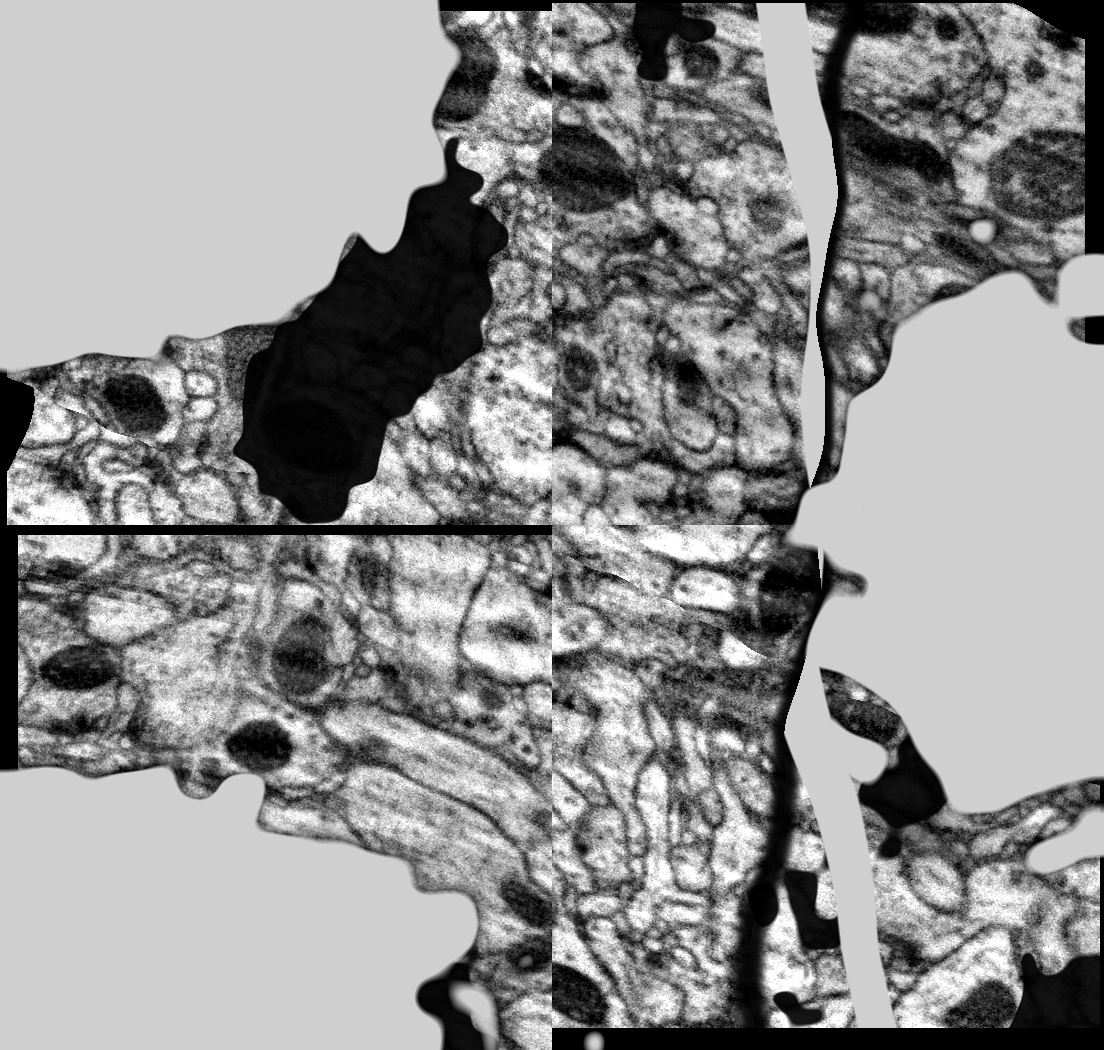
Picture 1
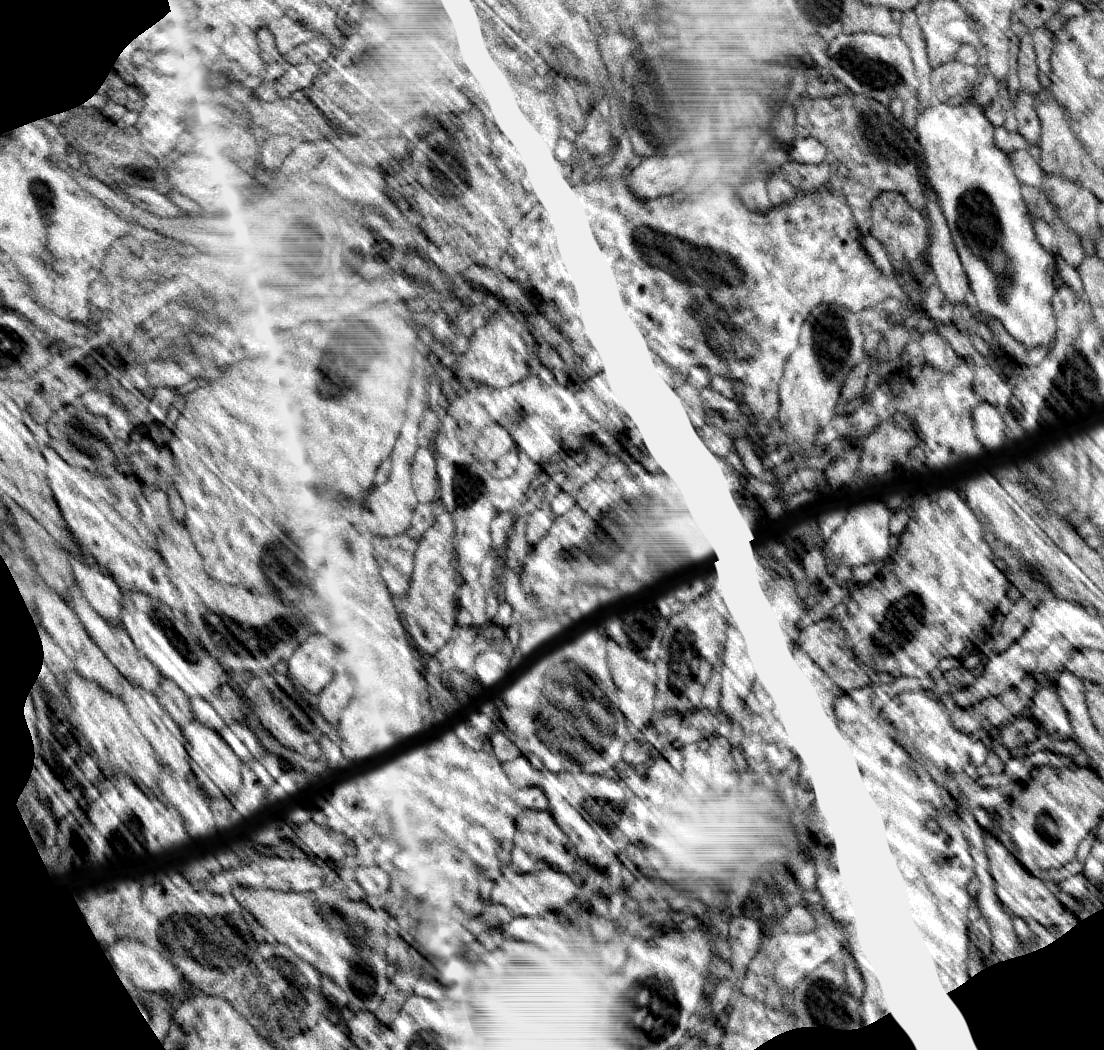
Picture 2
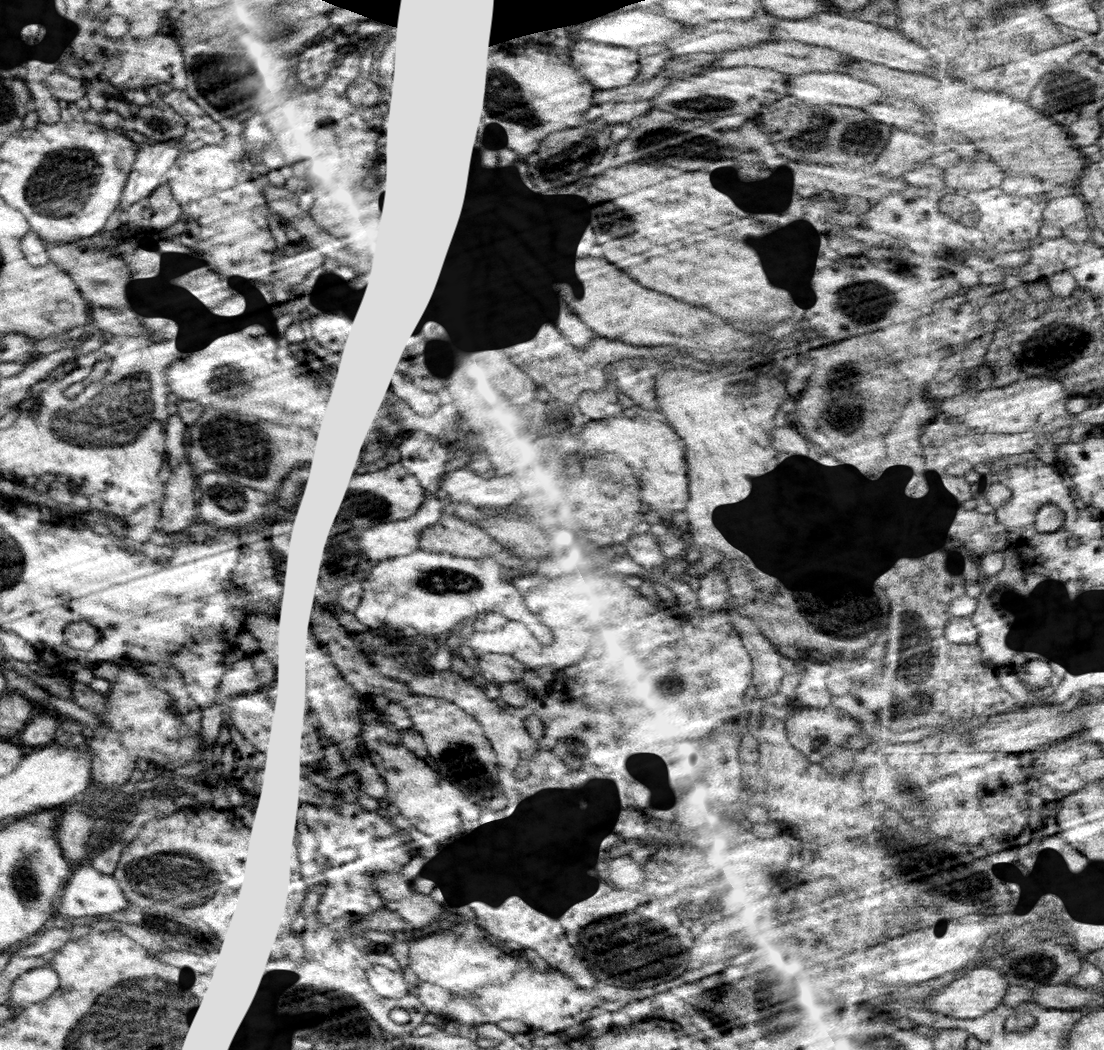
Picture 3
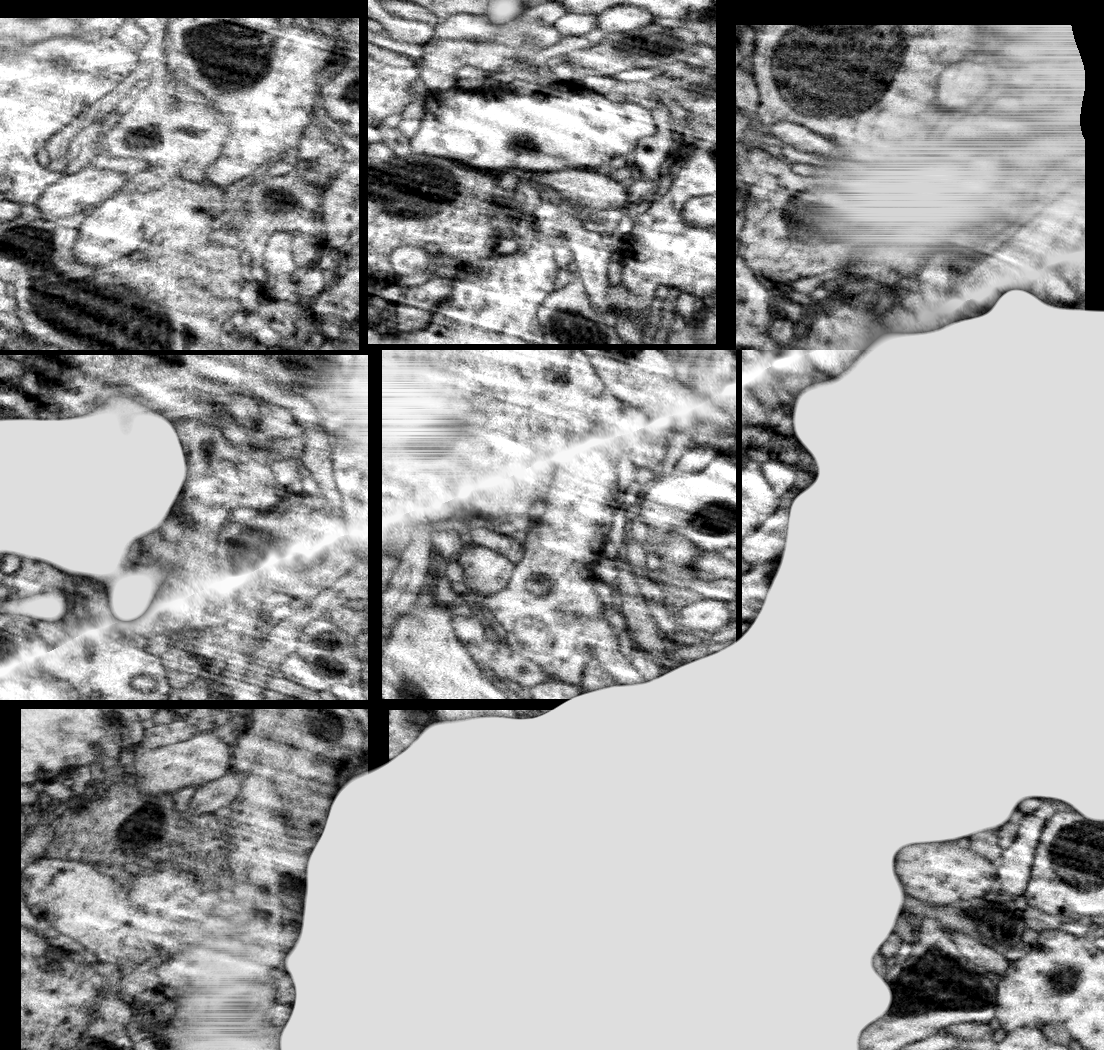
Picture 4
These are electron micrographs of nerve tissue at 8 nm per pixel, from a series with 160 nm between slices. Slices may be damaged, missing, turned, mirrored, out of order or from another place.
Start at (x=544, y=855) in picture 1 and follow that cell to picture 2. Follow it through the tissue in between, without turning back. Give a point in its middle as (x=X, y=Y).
(x=311, y=667)

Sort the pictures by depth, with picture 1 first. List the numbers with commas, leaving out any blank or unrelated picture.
1, 3, 4, 2

